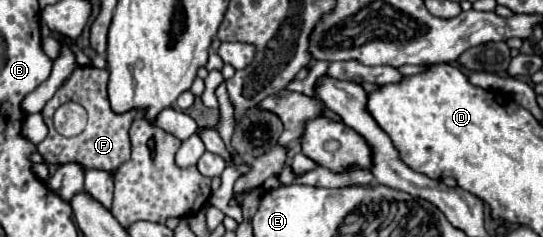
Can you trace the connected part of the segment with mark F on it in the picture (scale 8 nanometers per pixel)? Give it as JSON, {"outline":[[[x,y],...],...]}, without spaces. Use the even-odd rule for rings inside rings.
{"outline":[[[77,67],[73,75],[67,79],[65,85],[57,89],[57,93],[47,101],[43,107],[43,119],[49,127],[49,135],[37,145],[37,151],[43,155],[45,163],[51,165],[63,165],[69,161],[81,163],[85,169],[105,169],[105,171],[115,171],[121,163],[125,163],[131,157],[131,143],[129,143],[129,125],[133,119],[137,119],[139,113],[131,109],[131,113],[115,113],[111,109],[111,103],[107,101],[107,81],[109,81],[109,71],[97,69],[97,67]],[[75,101],[85,107],[89,121],[87,127],[81,135],[77,137],[63,137],[53,129],[53,113],[59,105]]]}

